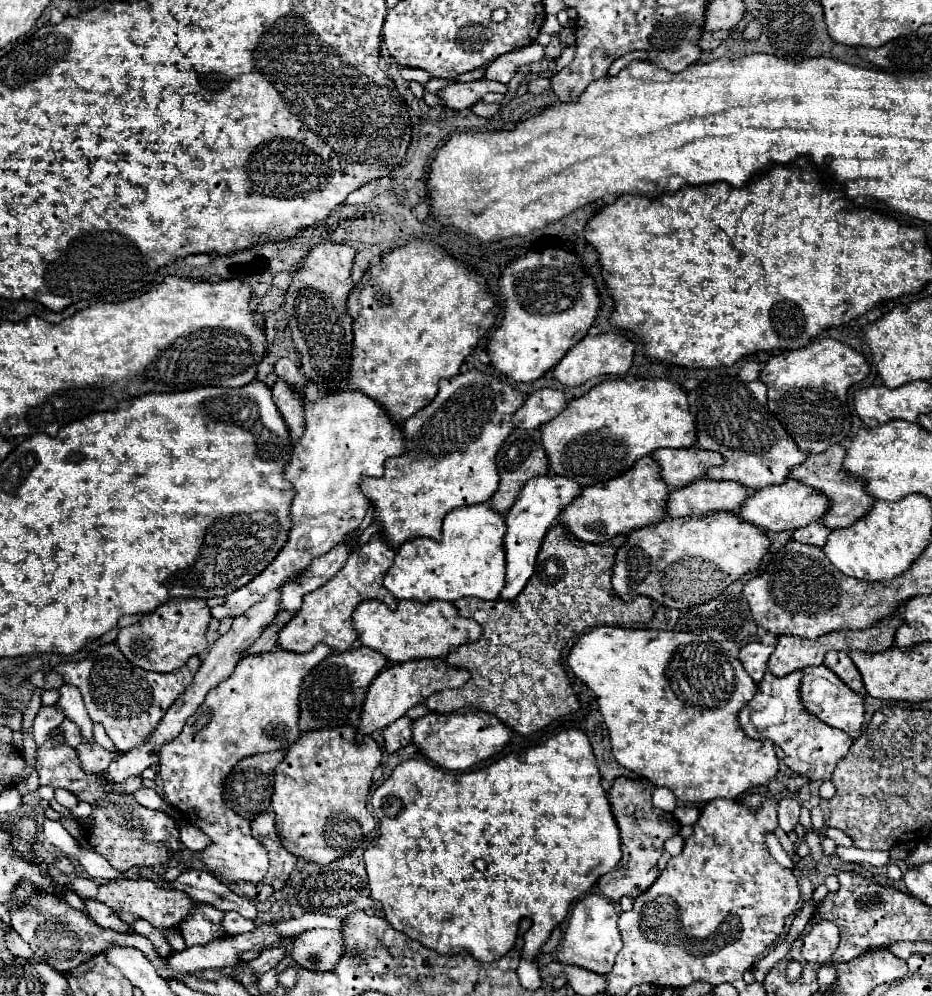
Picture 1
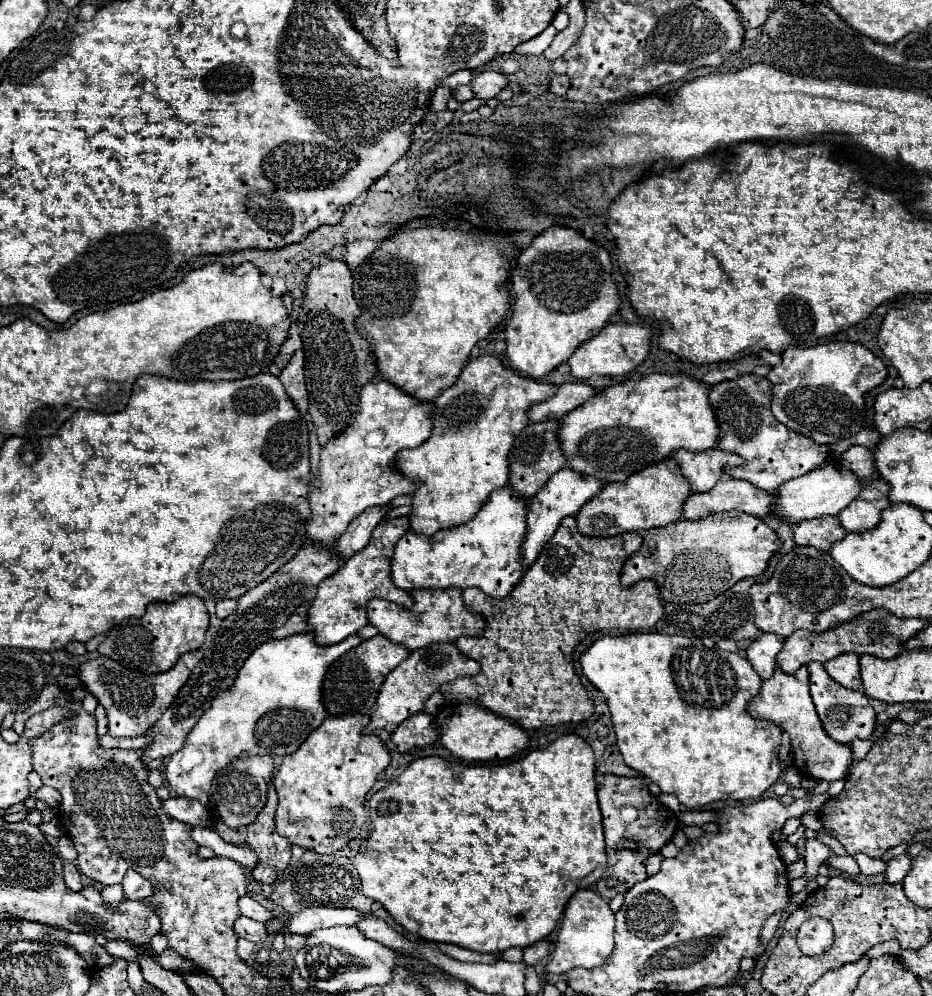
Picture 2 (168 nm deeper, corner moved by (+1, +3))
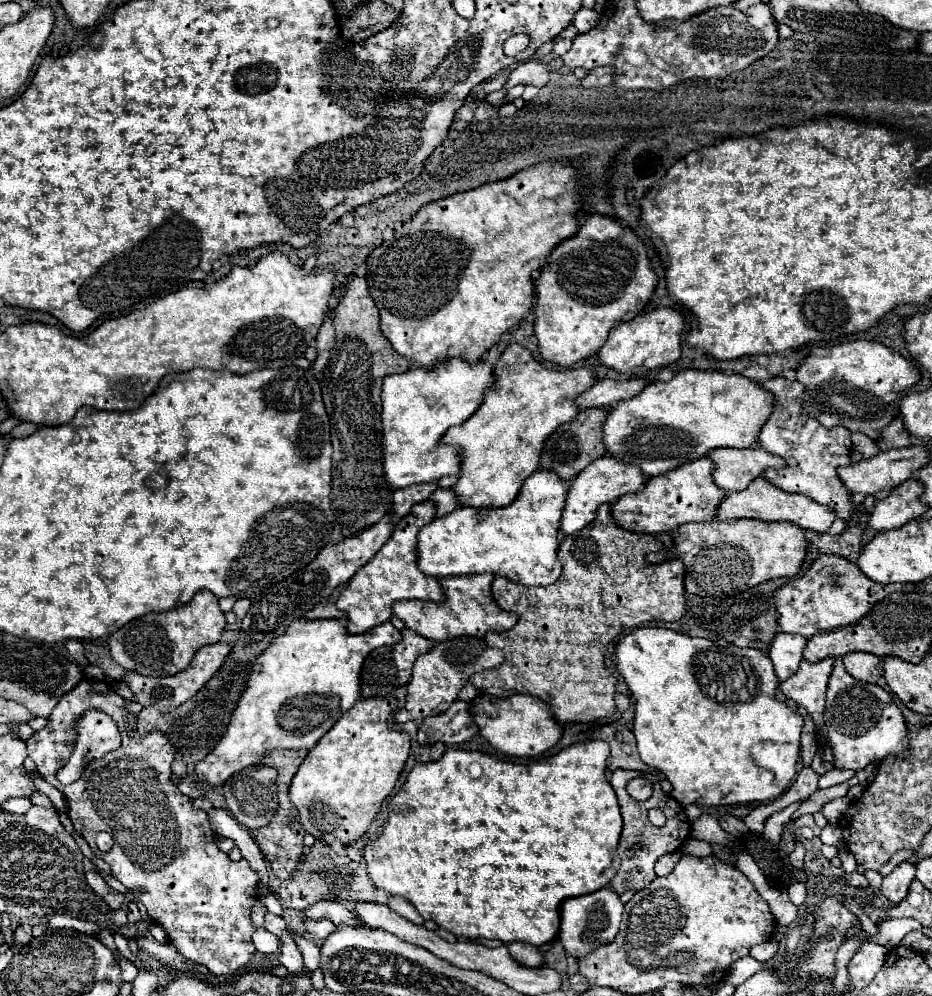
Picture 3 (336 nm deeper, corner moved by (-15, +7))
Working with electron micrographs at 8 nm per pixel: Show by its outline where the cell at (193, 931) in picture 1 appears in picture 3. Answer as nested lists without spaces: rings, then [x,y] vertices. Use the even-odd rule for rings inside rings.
[[[82,680],[68,696],[62,696],[60,704],[54,708],[50,716],[50,724],[36,732],[28,742],[28,756],[36,762],[38,772],[44,776],[48,784],[58,788],[68,800],[68,816],[72,820],[74,830],[78,830],[84,840],[90,844],[92,852],[100,856],[112,870],[112,874],[132,892],[140,892],[140,902],[144,904],[152,922],[162,926],[168,934],[168,940],[176,946],[176,950],[188,960],[206,966],[214,976],[222,980],[232,980],[246,972],[256,948],[252,944],[254,924],[250,920],[250,910],[256,902],[256,874],[248,868],[244,860],[230,860],[228,854],[218,850],[214,832],[210,828],[208,814],[204,810],[194,810],[192,800],[184,796],[178,786],[170,780],[170,764],[174,760],[174,746],[168,738],[150,730],[148,734],[136,732],[136,716],[128,710],[128,702],[116,694],[116,690],[108,682],[100,680]],[[88,710],[100,710],[108,714],[122,734],[122,746],[114,750],[114,754],[102,758],[96,764],[90,764],[84,770],[84,776],[74,784],[60,784],[56,780],[56,772],[66,764],[72,754],[76,742],[76,722]],[[108,832],[114,838],[114,848],[104,854],[96,848],[96,834]]]

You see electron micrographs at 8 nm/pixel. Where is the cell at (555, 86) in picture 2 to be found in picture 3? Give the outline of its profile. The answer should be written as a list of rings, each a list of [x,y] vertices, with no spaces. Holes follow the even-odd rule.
[[[602,66],[602,68],[596,68],[596,70],[590,70],[588,76],[582,80],[582,86],[584,88],[596,88],[596,86],[610,86],[612,84],[612,78],[614,78],[614,68],[608,68],[608,66]]]

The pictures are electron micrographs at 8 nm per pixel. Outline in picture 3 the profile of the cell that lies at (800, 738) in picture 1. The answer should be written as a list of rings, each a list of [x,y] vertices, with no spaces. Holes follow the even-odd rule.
[[[824,658],[814,664],[802,660],[798,672],[780,684],[780,690],[786,698],[794,700],[796,704],[802,704],[808,710],[808,714],[816,722],[816,730],[824,738],[826,738],[826,728],[824,728],[822,712],[824,712],[824,696],[832,666],[834,666],[834,658]]]

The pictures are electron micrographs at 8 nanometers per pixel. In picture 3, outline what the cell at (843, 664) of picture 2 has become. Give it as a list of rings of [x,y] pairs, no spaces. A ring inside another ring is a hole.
[[[852,652],[846,654],[844,658],[844,668],[848,674],[862,682],[880,682],[882,678],[882,658],[874,654],[864,654],[864,652]]]

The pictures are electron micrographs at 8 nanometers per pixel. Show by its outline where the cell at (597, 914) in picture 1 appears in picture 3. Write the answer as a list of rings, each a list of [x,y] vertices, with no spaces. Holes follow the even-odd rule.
[[[602,888],[592,894],[568,898],[560,906],[560,932],[558,938],[566,952],[574,958],[582,958],[590,952],[594,952],[598,946],[608,944],[616,938],[618,926],[622,920],[622,902],[612,888]]]

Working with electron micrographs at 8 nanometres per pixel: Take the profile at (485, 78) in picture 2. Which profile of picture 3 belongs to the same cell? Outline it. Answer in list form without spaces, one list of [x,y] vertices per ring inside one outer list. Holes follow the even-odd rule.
[[[530,60],[530,62],[524,62],[524,64],[520,64],[518,68],[514,68],[510,72],[506,88],[512,88],[516,84],[532,84],[532,86],[542,88],[542,86],[548,84],[548,80],[550,80],[548,68],[542,62]]]

